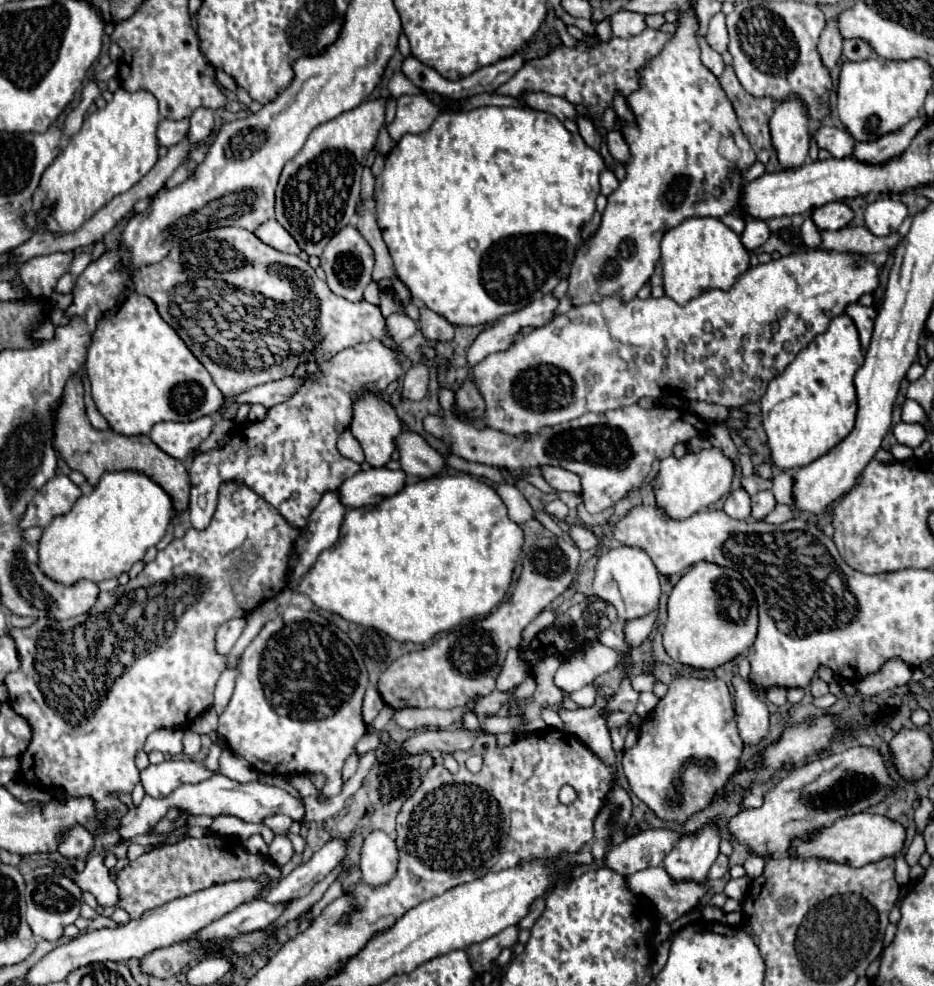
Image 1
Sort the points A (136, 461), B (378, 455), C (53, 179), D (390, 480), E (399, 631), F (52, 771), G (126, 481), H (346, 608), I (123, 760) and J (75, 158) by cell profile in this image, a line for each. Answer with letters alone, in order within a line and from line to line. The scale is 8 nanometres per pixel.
A
B
C J
D
E H
F I
G

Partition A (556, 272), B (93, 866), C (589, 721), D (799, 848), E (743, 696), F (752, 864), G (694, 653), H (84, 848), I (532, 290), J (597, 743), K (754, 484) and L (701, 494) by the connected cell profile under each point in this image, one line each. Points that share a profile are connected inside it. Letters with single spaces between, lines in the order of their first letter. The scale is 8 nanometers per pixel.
A I
B
C J
D
E
F
G
H
K
L

